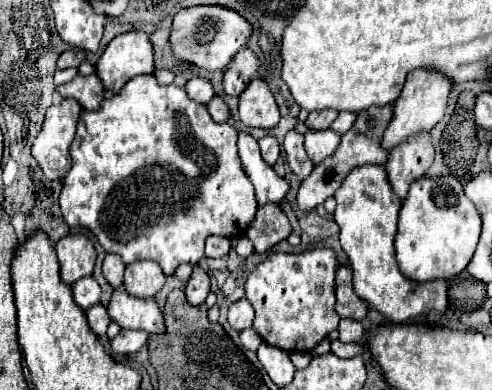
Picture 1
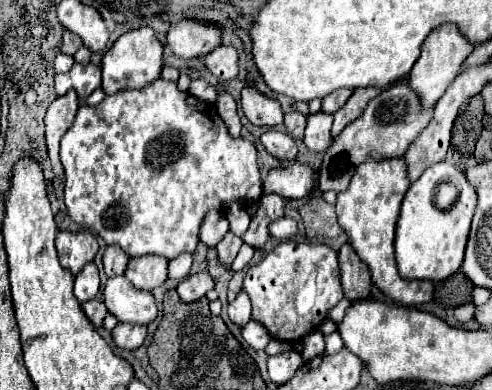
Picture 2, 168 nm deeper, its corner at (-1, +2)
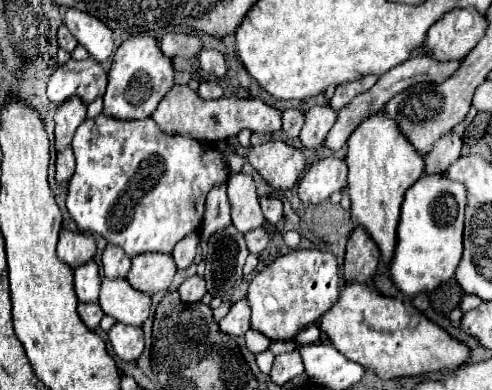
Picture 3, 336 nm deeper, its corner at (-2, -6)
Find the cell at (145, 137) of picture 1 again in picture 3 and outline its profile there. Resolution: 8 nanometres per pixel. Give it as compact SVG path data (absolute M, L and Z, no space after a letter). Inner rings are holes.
M100 114L98 118L88 118L78 130L76 130L76 136L72 140L72 148L74 148L74 156L76 156L76 172L68 184L68 198L66 198L66 206L74 218L74 222L78 224L78 230L80 232L88 232L88 234L100 234L102 238L106 238L108 244L114 244L114 246L120 246L130 258L136 256L136 254L144 254L144 252L172 252L176 242L180 242L184 236L188 236L190 232L196 232L200 222L202 222L202 216L204 216L204 200L208 196L208 192L212 190L214 184L220 184L226 180L228 176L228 162L226 162L226 156L222 152L218 152L212 144L206 144L206 142L198 142L198 140L192 140L192 138L186 138L186 136L172 136L172 134L166 134L162 132L156 122L152 118L148 120L112 120L104 114Z

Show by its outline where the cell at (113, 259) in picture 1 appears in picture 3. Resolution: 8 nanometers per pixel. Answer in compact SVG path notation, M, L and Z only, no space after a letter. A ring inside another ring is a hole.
M108 244L102 254L102 268L106 278L124 278L130 270L130 258L124 254L122 248Z

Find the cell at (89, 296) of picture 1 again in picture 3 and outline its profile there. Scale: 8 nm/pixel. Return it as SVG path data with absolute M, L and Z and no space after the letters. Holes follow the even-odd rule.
M88 260L86 264L82 264L74 270L74 290L76 290L76 296L80 302L98 300L100 274L98 274L98 264L94 260Z

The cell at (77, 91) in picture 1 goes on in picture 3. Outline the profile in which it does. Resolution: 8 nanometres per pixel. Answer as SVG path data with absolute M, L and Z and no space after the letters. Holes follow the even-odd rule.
M70 60L64 66L58 66L48 80L48 98L54 104L62 104L64 100L78 96L86 104L94 98L104 96L108 84L108 74L100 66L100 62L86 60Z

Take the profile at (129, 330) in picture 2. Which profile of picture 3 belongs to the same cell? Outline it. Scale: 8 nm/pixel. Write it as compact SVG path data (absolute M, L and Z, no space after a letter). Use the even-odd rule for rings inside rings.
M116 322L108 330L108 338L110 338L114 352L126 362L138 360L138 356L144 350L144 332L138 326L128 326L128 324Z

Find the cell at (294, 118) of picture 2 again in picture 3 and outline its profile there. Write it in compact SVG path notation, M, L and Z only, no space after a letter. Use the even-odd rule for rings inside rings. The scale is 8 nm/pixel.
M288 108L282 112L282 120L284 120L284 126L282 130L290 136L290 138L296 138L304 126L304 114L296 108Z

